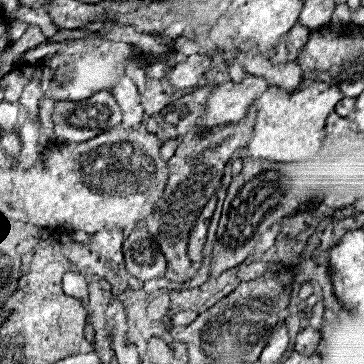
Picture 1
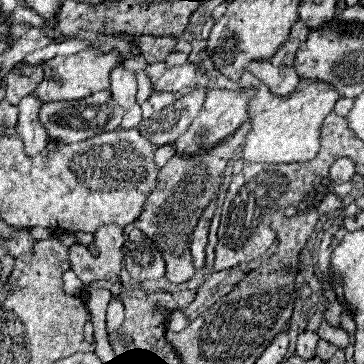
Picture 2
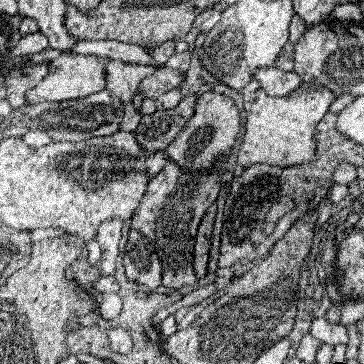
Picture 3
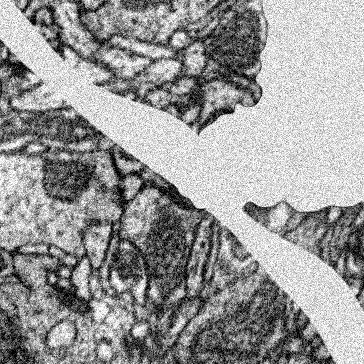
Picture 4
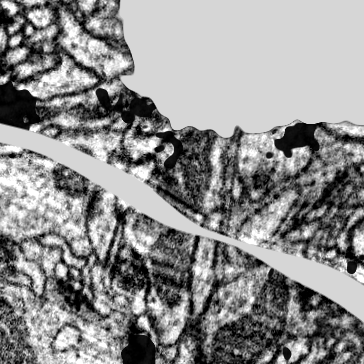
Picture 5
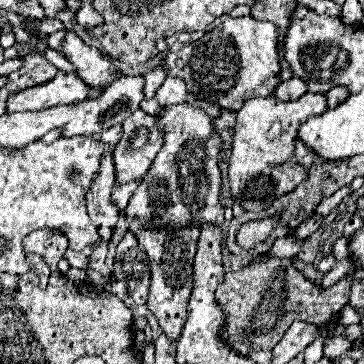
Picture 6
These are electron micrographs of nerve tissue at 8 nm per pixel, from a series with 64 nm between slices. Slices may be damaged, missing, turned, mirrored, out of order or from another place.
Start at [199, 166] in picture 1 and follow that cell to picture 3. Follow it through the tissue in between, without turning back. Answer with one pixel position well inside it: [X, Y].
[178, 207]

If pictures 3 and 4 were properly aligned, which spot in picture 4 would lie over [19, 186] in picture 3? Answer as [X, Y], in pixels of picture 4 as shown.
[5, 199]

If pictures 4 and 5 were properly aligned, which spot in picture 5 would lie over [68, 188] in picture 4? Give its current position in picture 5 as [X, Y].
[77, 184]

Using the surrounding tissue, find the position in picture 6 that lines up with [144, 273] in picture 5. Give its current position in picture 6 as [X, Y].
[150, 260]

